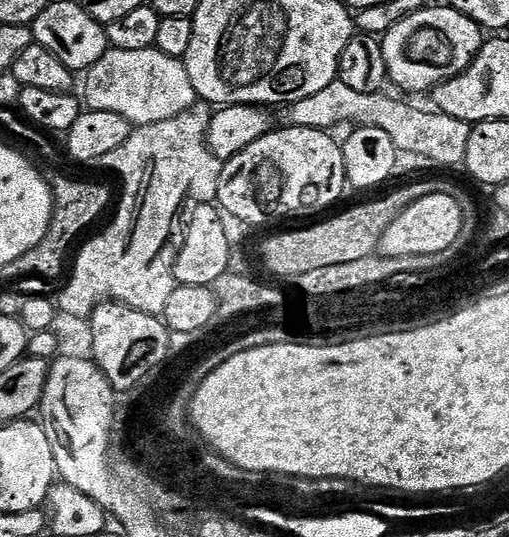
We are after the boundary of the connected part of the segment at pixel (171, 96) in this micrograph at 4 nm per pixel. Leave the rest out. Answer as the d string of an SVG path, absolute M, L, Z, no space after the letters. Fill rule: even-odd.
M108 48L107 53L101 60L99 60L95 66L91 69L86 70L84 79L81 81L81 89L83 85L83 93L81 92L81 101L84 106L88 110L93 112L99 111L109 111L116 115L121 115L121 117L128 121L128 123L132 127L138 127L141 125L152 125L153 123L161 123L165 119L173 119L173 115L181 115L185 112L188 107L193 104L196 104L197 98L195 95L195 88L193 87L193 83L189 83L189 75L187 74L187 69L183 65L182 60L178 57L170 57L169 55L165 55L161 50L154 49L146 49L145 51L121 51L120 49Z

